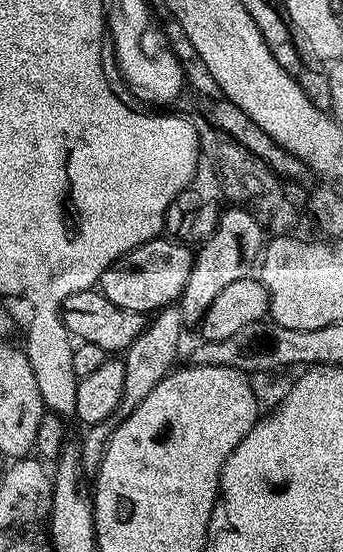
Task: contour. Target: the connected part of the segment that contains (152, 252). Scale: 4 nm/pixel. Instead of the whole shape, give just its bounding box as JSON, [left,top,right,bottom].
[100,238,194,314]

